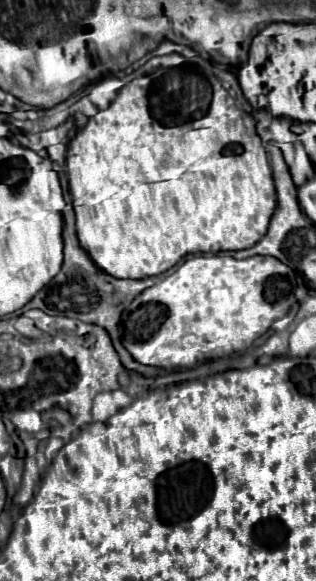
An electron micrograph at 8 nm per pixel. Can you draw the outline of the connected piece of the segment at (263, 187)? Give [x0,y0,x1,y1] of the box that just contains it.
[66,64,276,278]

